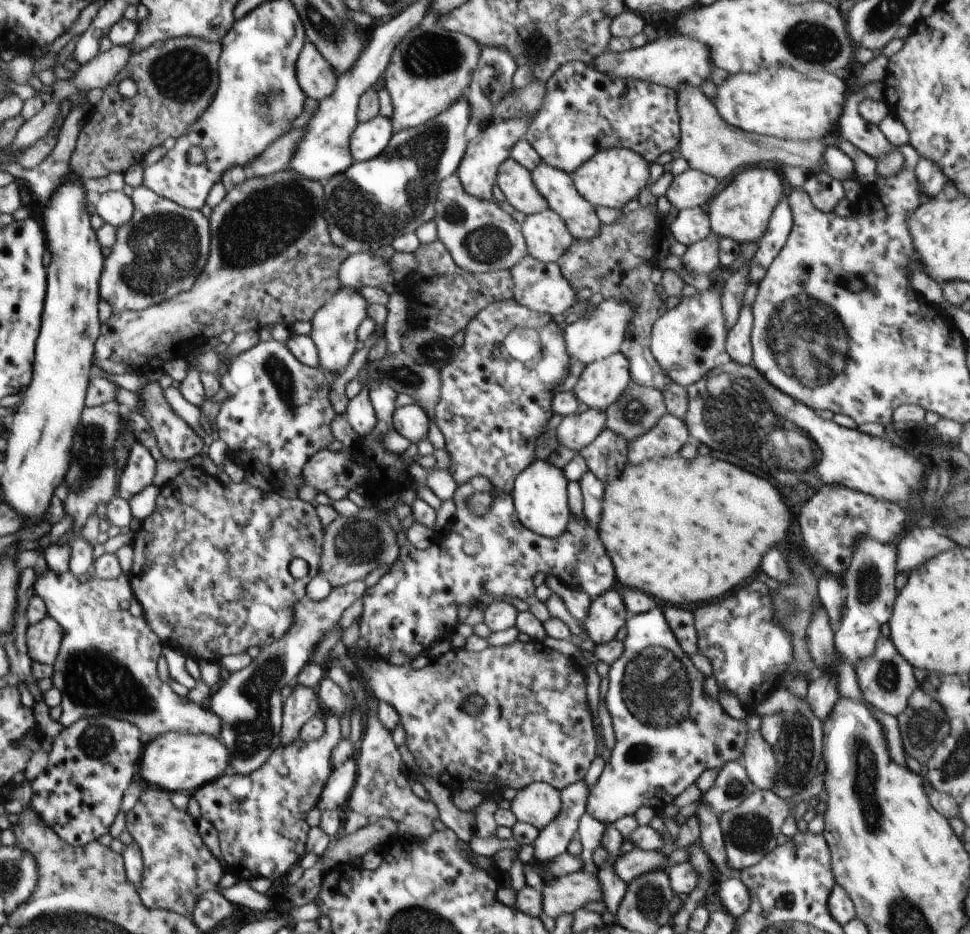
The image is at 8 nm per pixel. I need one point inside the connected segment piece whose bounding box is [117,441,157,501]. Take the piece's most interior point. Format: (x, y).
(140, 468)

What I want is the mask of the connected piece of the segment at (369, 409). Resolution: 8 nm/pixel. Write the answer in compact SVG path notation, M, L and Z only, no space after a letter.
M366 386L361 388L357 396L348 401L345 417L360 438L369 435L376 428L377 416Z

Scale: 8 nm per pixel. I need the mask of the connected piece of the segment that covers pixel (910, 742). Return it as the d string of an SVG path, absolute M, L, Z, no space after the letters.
M918 688L910 695L907 709L897 719L905 754L921 765L927 765L950 732L949 720L940 703Z

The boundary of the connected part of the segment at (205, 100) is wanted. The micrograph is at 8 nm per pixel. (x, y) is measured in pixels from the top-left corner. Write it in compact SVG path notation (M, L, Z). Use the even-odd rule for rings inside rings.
M176 37L150 45L139 53L129 56L124 68L103 90L103 96L92 107L92 115L81 126L80 134L72 151L70 164L72 172L76 171L82 181L88 178L102 178L112 172L124 173L132 164L140 163L144 155L152 148L162 145L169 136L178 138L208 108L217 93L219 85L218 61L221 55L221 43L196 37ZM124 78L130 78L138 86L134 98L123 99L118 92L118 84Z

